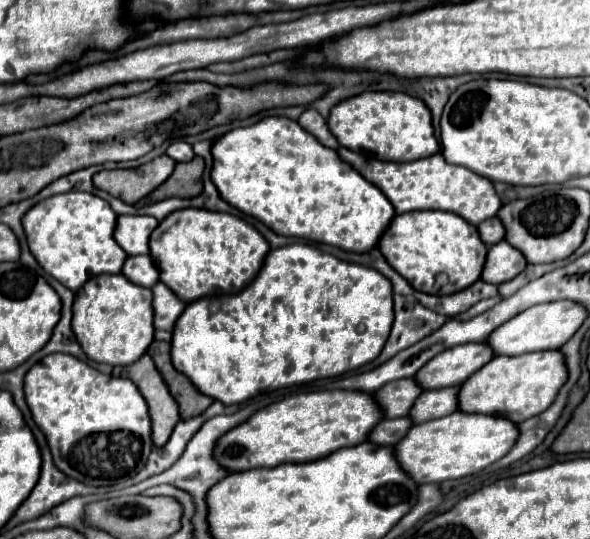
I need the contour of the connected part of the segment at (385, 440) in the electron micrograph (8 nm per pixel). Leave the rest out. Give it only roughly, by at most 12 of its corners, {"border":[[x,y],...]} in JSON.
{"border":[[409,418],[381,420],[367,436],[395,446],[411,428]]}

